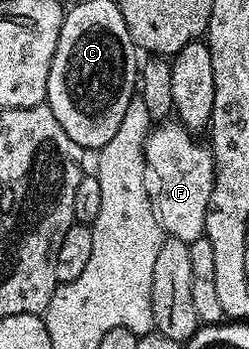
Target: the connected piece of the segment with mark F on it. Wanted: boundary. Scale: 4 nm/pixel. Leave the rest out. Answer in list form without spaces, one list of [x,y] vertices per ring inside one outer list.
[[[163,121],[152,130],[147,137],[147,144],[143,150],[145,161],[145,189],[152,192],[151,206],[155,209],[155,216],[163,226],[164,236],[180,239],[192,243],[205,235],[205,213],[209,209],[209,197],[213,193],[215,180],[215,158],[210,146],[203,143],[202,138],[196,137],[178,121]]]

